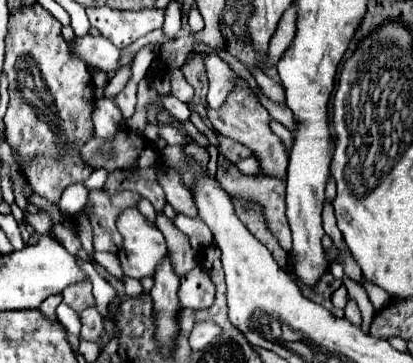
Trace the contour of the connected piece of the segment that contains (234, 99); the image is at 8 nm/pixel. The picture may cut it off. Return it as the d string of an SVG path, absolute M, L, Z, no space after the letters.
M235 73L235 89L227 95L225 103L219 107L219 109L211 109L207 105L207 117L213 125L213 129L225 137L231 137L235 141L241 141L243 145L247 145L251 151L257 153L257 159L263 167L265 173L269 175L275 175L275 177L285 177L285 171L287 171L287 153L285 153L285 147L281 143L281 139L277 135L273 135L271 127L269 127L269 121L271 121L271 115L269 111L261 105L257 93L247 85L247 81L243 77L239 77Z

